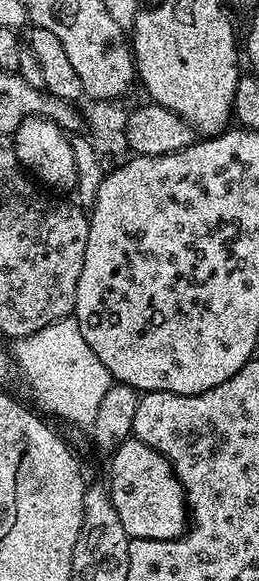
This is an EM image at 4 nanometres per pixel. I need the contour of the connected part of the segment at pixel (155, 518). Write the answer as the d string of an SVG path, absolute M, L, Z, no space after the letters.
M127 439L120 443L118 449L109 454L110 462L106 465L104 482L110 493L112 506L124 525L124 531L131 539L176 539L181 537L188 528L188 506L186 492L170 466L170 461L160 455L152 447L148 447L137 439Z

